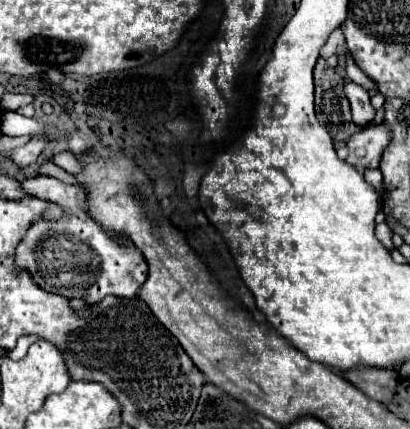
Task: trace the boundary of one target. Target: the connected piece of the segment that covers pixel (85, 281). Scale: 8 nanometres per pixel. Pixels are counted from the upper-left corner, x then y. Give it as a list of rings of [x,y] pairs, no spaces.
[[[35,176],[23,180],[23,188],[35,198],[59,204],[67,214],[57,222],[39,220],[29,228],[23,238],[25,242],[17,246],[17,266],[27,270],[43,290],[65,296],[69,300],[81,298],[85,304],[95,304],[109,294],[119,298],[137,298],[137,292],[147,278],[147,262],[127,238],[107,232],[99,222],[91,218],[85,204],[87,192],[83,188],[65,184],[51,176]]]

